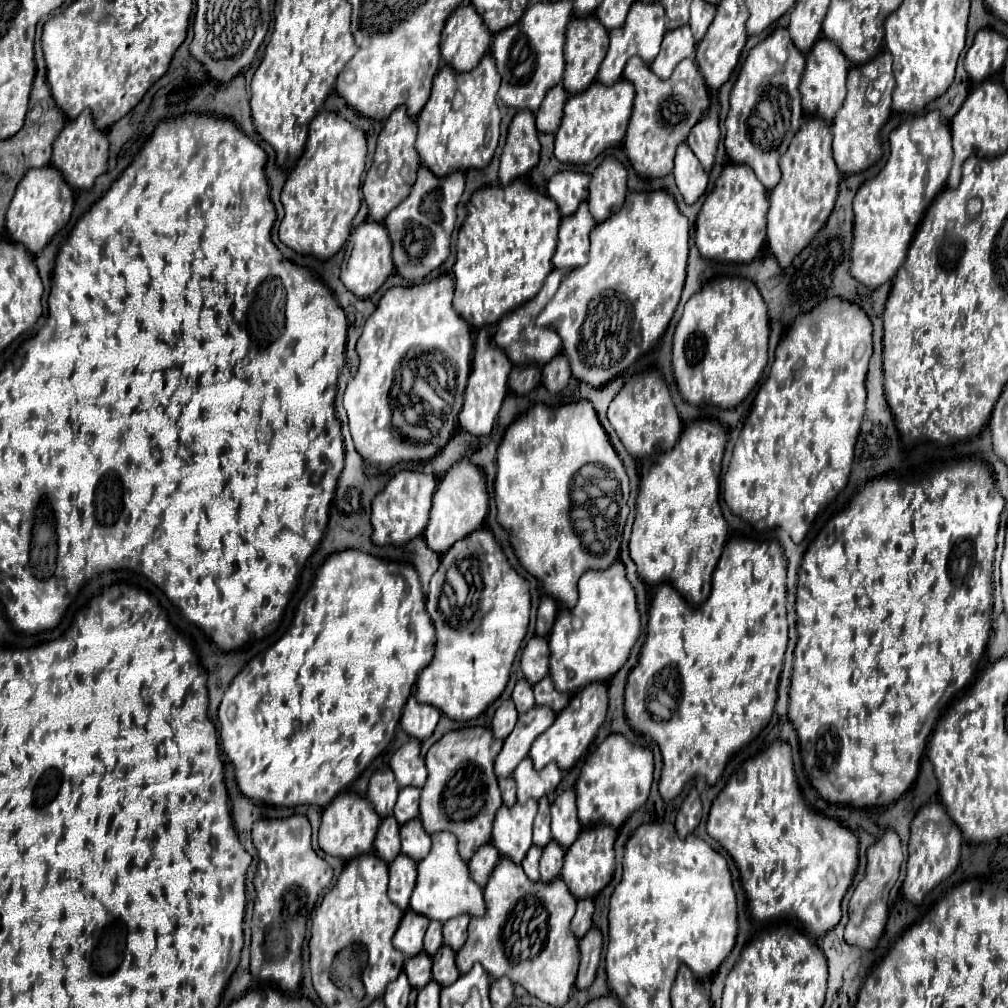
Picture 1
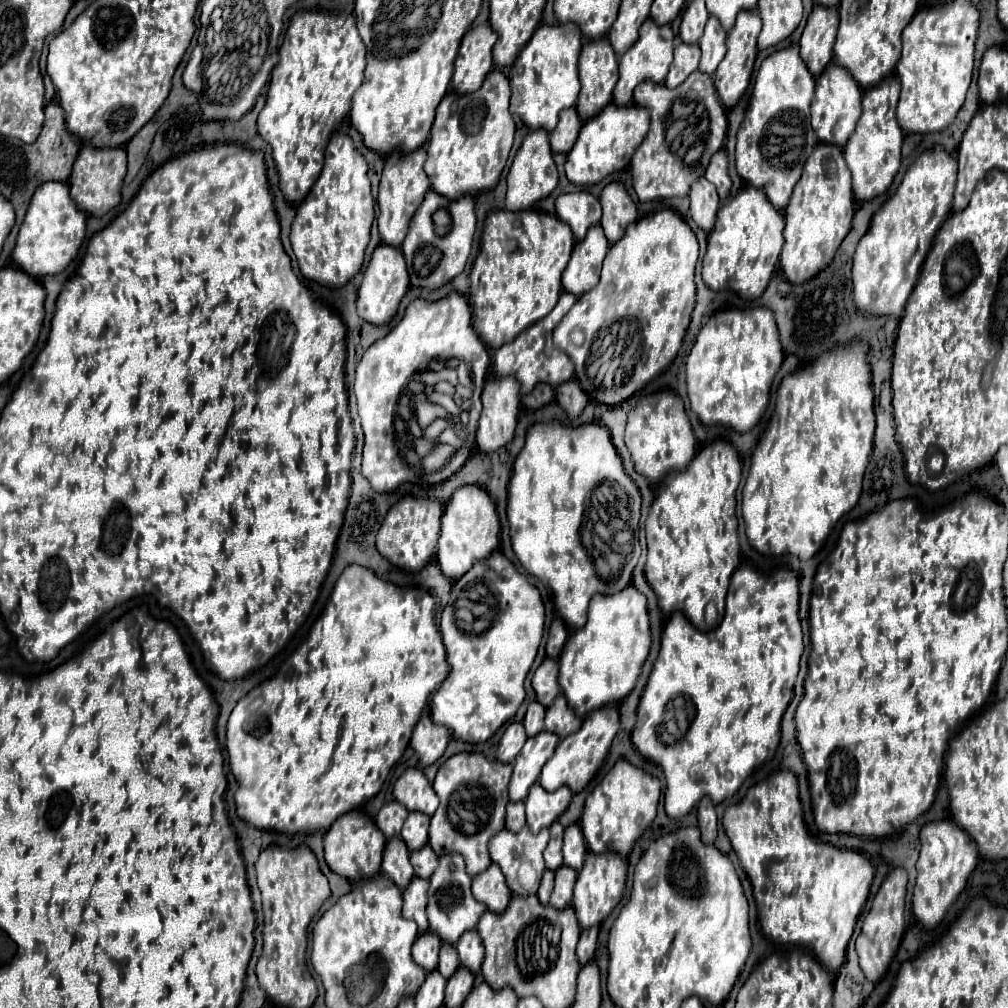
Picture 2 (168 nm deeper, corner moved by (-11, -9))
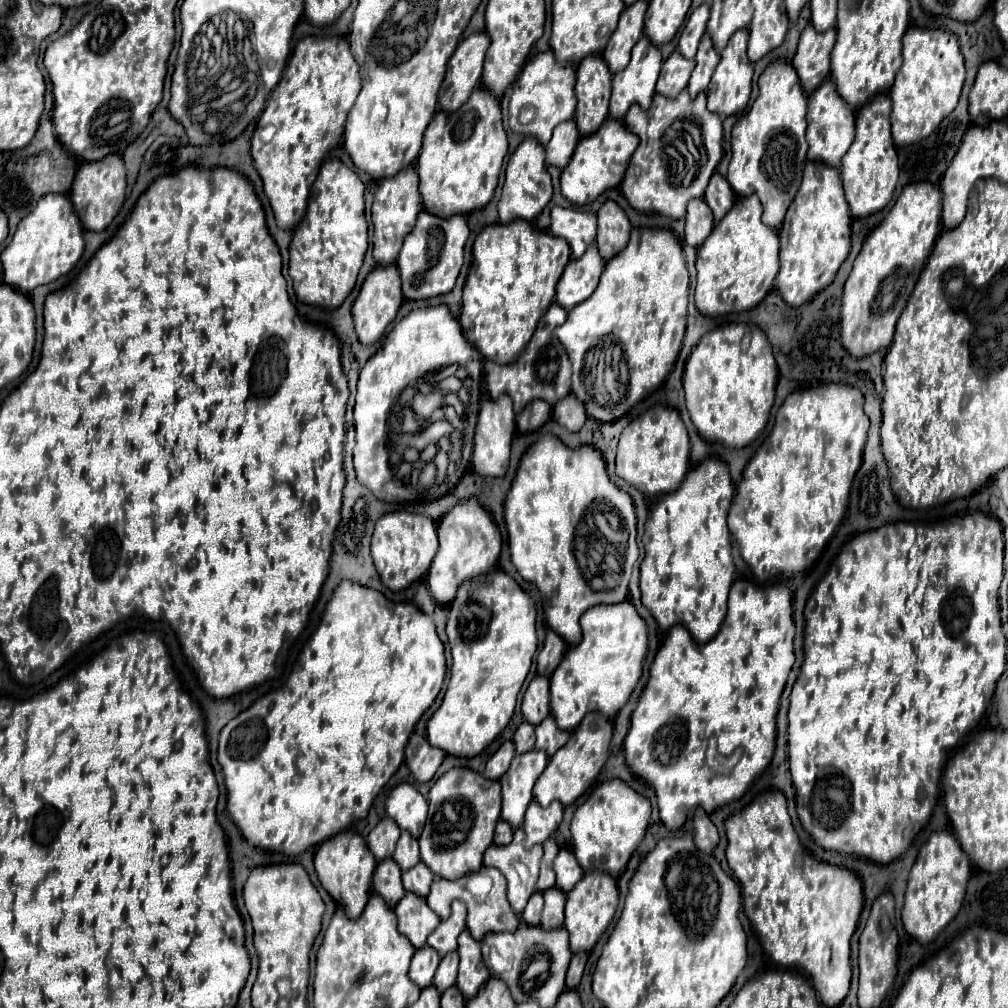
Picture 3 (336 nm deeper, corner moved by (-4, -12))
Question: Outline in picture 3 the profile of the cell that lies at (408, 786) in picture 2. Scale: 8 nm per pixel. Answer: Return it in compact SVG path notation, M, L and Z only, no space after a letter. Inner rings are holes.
M399 784L387 798L387 816L391 816L401 830L411 832L411 836L419 838L423 832L423 824L427 822L427 800L411 786Z

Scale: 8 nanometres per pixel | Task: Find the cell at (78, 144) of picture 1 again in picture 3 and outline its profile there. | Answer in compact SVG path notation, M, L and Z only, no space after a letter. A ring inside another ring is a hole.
M113 154L113 156L105 156L105 160L99 160L99 162L81 164L81 168L75 174L75 182L69 196L83 228L93 232L105 230L121 210L127 194L125 190L127 190L127 180L125 180L125 164L121 156Z

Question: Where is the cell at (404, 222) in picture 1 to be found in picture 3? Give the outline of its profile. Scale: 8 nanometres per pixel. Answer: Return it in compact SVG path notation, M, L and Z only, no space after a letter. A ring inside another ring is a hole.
M423 210L417 218L415 228L411 230L411 234L407 234L397 260L397 268L403 280L403 296L407 300L427 300L451 292L463 266L467 238L469 228L463 216L451 216L451 220L443 220Z

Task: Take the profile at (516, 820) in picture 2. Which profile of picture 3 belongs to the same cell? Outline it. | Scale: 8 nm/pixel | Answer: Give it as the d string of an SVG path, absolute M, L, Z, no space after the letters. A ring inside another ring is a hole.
M499 820L499 822L497 822L497 828L495 828L493 844L497 844L497 846L507 846L511 840L513 840L513 830L511 830L511 826L509 826L507 822Z

